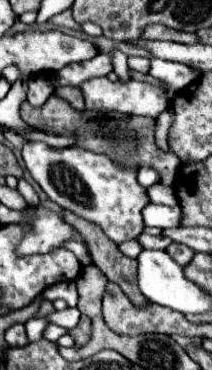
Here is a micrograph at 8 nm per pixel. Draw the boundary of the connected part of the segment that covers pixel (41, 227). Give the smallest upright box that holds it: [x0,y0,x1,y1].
[16,207,74,255]

